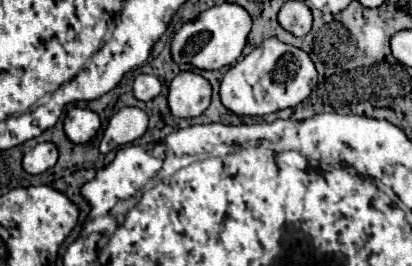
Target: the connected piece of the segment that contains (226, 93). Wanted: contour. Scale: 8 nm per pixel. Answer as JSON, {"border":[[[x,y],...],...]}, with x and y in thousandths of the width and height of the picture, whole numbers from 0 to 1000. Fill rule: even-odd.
{"border":[[[650,143],[544,278],[534,316],[534,368],[539,391],[578,436],[641,436],[723,398],[752,361],[767,316],[772,271],[738,188],[689,165],[675,143]]]}

